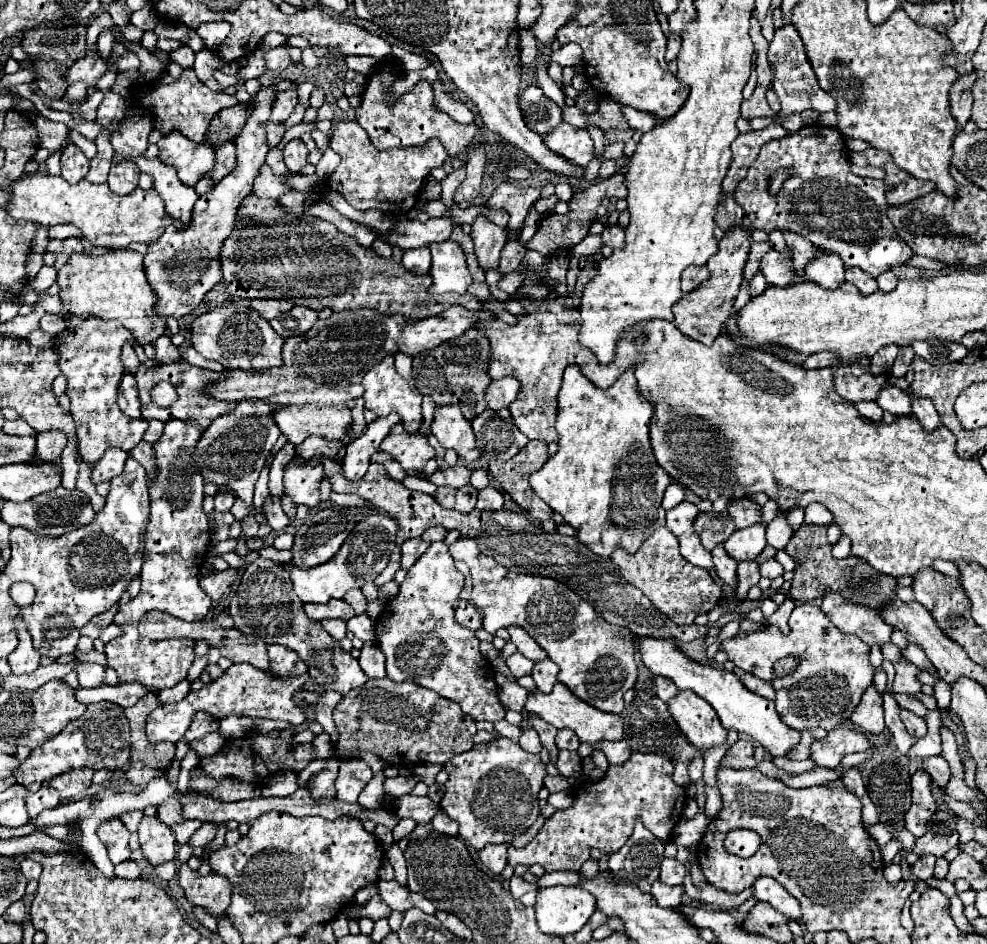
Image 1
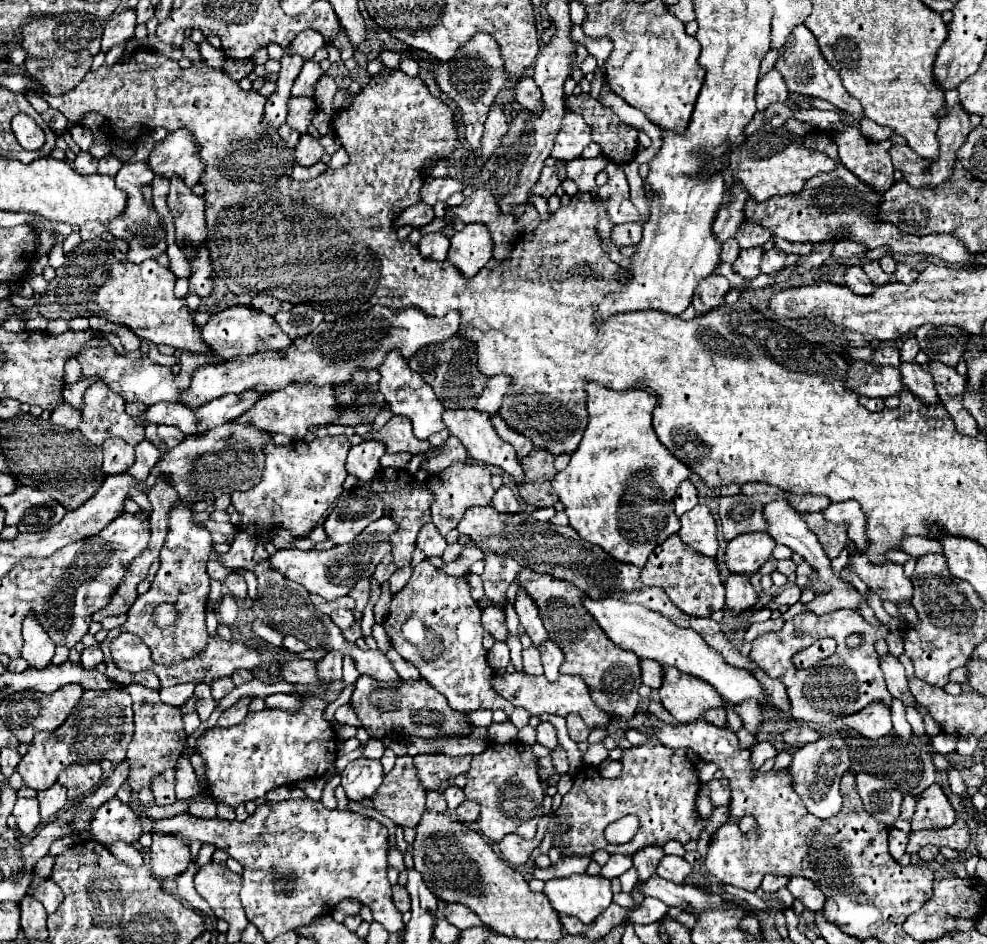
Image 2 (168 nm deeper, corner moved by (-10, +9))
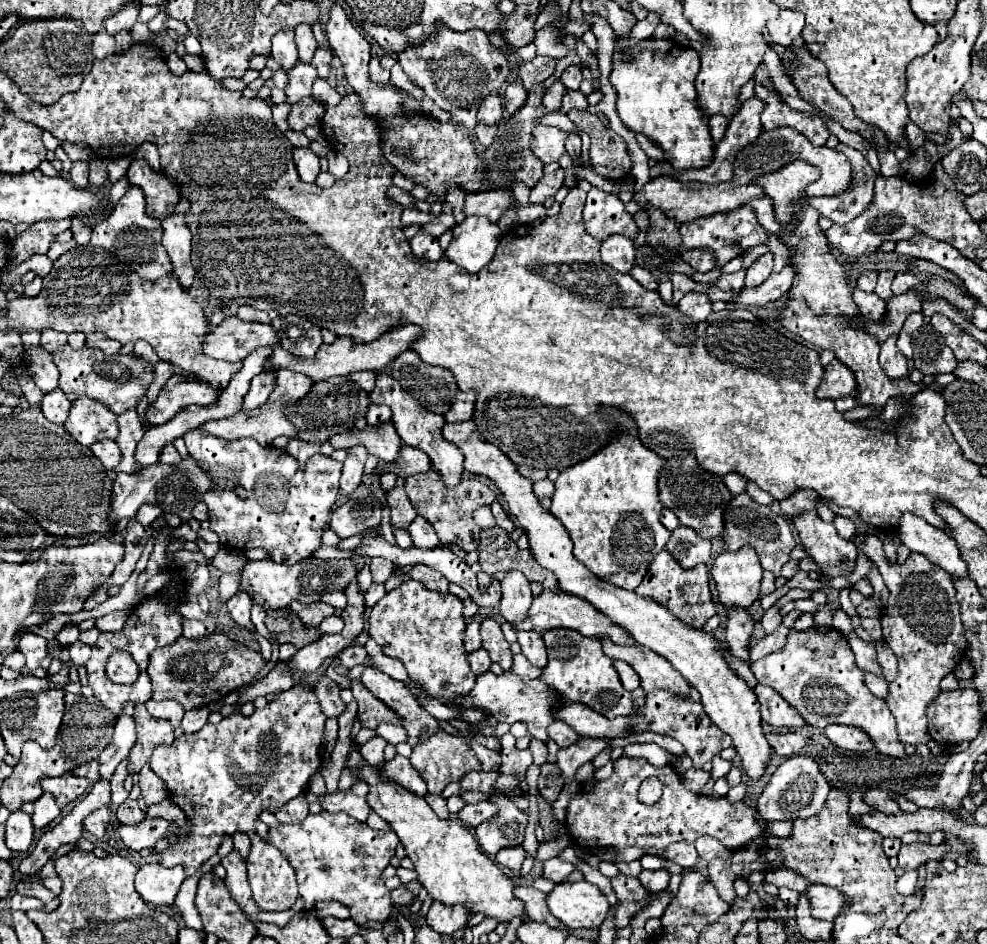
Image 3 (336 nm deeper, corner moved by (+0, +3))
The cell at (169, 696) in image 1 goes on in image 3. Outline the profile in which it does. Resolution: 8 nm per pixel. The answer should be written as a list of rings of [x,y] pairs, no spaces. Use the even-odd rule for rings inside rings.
[[[149,700],[149,702],[145,702],[145,708],[153,718],[171,722],[173,728],[177,728],[181,724],[181,718],[185,714],[183,706],[179,706],[177,702],[153,702],[153,700]]]

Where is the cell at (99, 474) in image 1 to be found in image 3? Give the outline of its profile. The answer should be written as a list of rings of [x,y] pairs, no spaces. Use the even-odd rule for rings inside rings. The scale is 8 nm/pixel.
[[[113,440],[95,442],[95,444],[91,444],[91,450],[93,450],[93,454],[103,462],[103,466],[105,466],[107,470],[113,470],[113,468],[119,464],[121,452],[119,452],[119,446],[117,446]]]

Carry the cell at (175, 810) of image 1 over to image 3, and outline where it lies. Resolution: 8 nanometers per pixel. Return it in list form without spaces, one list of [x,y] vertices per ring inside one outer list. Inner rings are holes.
[[[147,764],[139,770],[139,786],[147,806],[159,804],[167,798],[167,788],[163,786],[163,780],[159,780],[159,776],[155,776],[155,772]]]

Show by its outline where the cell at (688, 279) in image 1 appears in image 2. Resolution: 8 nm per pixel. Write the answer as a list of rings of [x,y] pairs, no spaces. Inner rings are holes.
[[[709,274],[695,288],[691,304],[697,308],[697,312],[705,314],[705,312],[717,308],[719,302],[723,302],[723,296],[725,296],[727,290],[729,290],[729,282],[727,282],[725,276],[721,276],[721,274]]]

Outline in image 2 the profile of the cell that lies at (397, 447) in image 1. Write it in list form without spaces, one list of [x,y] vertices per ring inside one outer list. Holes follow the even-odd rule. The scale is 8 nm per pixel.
[[[393,416],[381,430],[369,432],[367,438],[381,438],[385,442],[387,452],[411,452],[411,454],[427,454],[431,450],[431,444],[427,440],[415,438],[411,432],[409,418],[405,416]]]

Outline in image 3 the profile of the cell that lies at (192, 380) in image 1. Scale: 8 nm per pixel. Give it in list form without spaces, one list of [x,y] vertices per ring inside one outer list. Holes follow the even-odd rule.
[[[69,344],[55,350],[53,362],[61,372],[59,378],[59,388],[65,392],[65,396],[73,402],[75,398],[87,396],[93,398],[101,404],[105,404],[111,412],[123,414],[129,408],[135,408],[137,402],[145,396],[149,384],[153,382],[153,366],[149,362],[143,362],[141,356],[135,354],[103,354],[97,348],[87,348],[83,346],[81,350],[73,350]],[[145,364],[145,366],[143,366]]]

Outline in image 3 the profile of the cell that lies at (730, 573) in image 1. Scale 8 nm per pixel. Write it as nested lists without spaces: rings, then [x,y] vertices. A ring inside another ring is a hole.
[[[731,610],[731,614],[727,614],[725,638],[729,644],[729,652],[745,664],[751,664],[751,660],[749,660],[751,634],[753,634],[753,618],[749,616],[749,612],[747,610]]]

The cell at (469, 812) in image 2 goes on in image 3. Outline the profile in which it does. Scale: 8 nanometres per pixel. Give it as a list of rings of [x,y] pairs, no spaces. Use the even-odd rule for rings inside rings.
[[[477,802],[477,804],[467,804],[461,812],[459,812],[459,820],[467,826],[479,826],[481,822],[489,820],[491,816],[495,816],[499,812],[499,808],[493,802]]]

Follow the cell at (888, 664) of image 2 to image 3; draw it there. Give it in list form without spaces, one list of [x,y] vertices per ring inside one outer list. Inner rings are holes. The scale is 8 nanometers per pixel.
[[[849,634],[847,642],[857,658],[857,666],[871,674],[881,674],[879,666],[875,666],[875,642],[865,642],[857,634]]]

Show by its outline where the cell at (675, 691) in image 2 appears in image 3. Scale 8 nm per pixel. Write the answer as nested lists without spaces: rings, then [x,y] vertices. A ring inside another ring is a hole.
[[[603,638],[603,652],[609,658],[621,658],[625,660],[641,678],[641,688],[645,694],[651,690],[671,690],[673,694],[687,694],[689,696],[689,682],[665,660],[659,658],[653,650],[647,650],[645,646],[619,646],[611,642],[609,638]]]

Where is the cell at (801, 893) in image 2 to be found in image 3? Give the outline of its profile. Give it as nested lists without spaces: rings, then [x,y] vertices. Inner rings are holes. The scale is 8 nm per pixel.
[[[813,884],[807,890],[807,896],[811,902],[811,914],[819,920],[829,922],[833,922],[839,916],[839,912],[849,904],[849,898],[843,892],[823,884]]]

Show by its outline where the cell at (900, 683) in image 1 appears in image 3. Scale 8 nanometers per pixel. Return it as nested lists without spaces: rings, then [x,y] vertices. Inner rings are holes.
[[[869,536],[859,550],[863,550],[879,566],[889,588],[889,600],[881,614],[881,630],[883,640],[897,656],[897,676],[889,684],[887,694],[887,706],[897,722],[897,736],[903,744],[927,744],[931,736],[927,734],[925,710],[939,696],[941,678],[955,670],[967,646],[953,580],[945,570],[933,566],[919,552],[911,552],[903,564],[891,564],[877,536]]]

